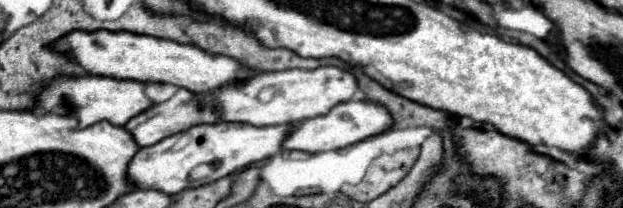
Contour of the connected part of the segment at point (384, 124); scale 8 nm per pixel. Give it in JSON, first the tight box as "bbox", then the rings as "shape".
{"bbox":[284,100,394,152],"shape":[[[350,100],[344,104],[338,104],[332,108],[332,112],[316,118],[302,120],[294,124],[294,132],[284,140],[284,150],[302,150],[302,152],[328,152],[328,150],[340,150],[350,144],[362,142],[370,136],[384,134],[394,124],[392,114],[384,104],[370,102],[370,100]]]}

